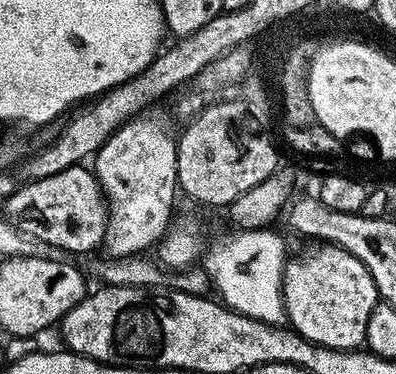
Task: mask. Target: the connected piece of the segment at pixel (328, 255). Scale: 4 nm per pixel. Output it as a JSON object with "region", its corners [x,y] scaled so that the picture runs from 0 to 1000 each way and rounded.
{"region":[[[851,658],[806,663],[813,663],[806,674],[783,674],[775,684],[722,698],[722,714],[712,722],[712,810],[722,818],[722,856],[730,874],[783,920],[856,930],[871,941],[912,933],[924,914],[929,850],[960,807],[949,754],[919,701],[879,679],[879,668]]]}

